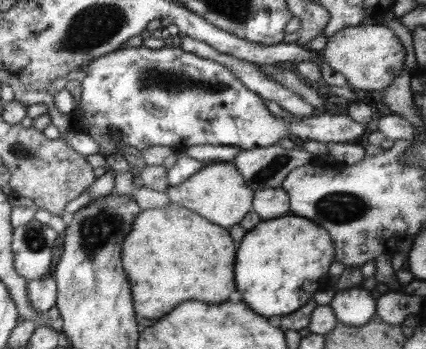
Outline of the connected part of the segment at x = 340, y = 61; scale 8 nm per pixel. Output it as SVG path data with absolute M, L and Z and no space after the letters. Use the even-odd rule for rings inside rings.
M362 24L346 27L337 34L328 37L325 48L319 51L323 61L337 73L345 76L350 87L355 91L382 91L395 82L395 76L403 70L407 52L395 31L383 24Z

